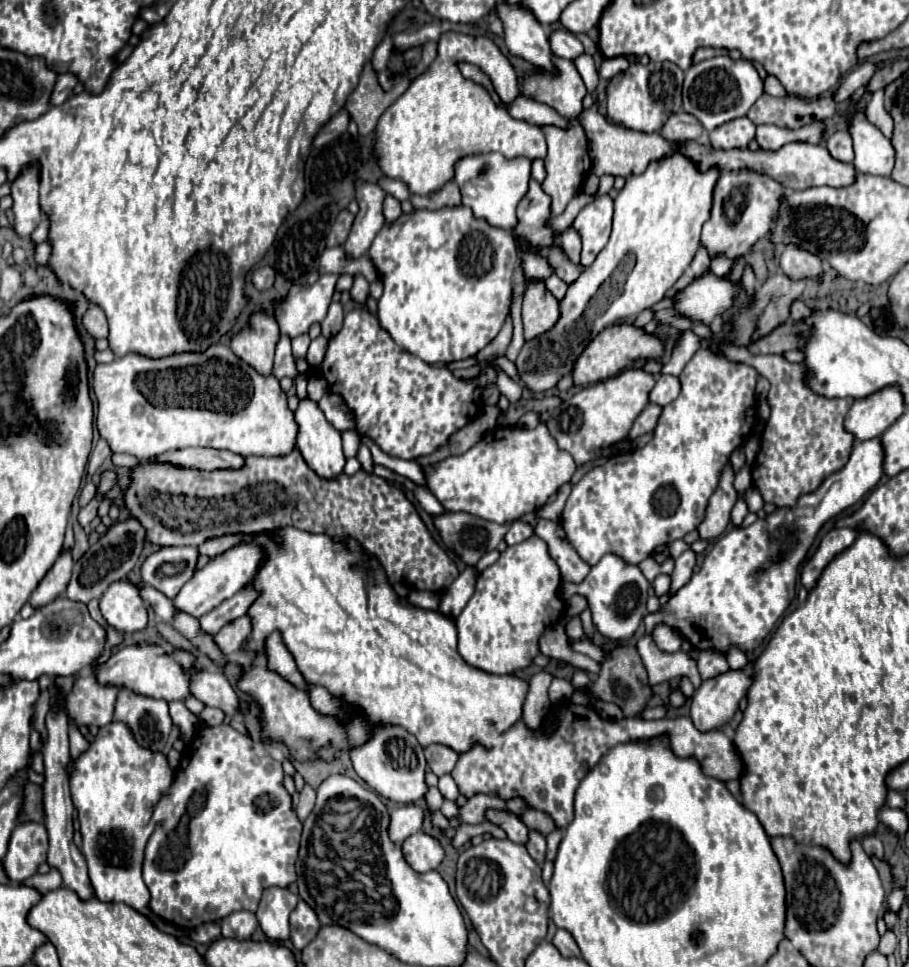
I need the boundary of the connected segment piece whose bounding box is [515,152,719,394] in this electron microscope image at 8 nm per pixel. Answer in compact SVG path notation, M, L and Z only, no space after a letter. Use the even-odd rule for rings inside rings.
M675 152L673 156L667 156L663 160L651 162L647 170L639 176L633 176L625 182L623 190L615 198L615 214L613 214L613 230L609 236L607 246L597 254L593 264L585 266L583 272L575 282L569 284L563 300L559 302L561 316L557 324L547 330L545 334L525 340L515 366L519 372L519 380L525 388L531 392L547 392L557 386L557 382L563 376L569 376L573 372L573 366L581 352L587 348L587 344L607 326L625 320L625 318L637 318L643 310L655 306L659 300L665 298L667 290L681 278L685 268L691 264L697 248L699 248L699 234L701 226L709 220L711 214L711 200L713 200L713 186L719 178L719 170L707 170L699 172L697 166ZM625 260L635 260L633 268L625 268Z

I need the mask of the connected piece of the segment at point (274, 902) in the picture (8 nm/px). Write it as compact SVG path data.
M267 888L263 892L257 920L271 942L283 942L289 938L289 914L295 910L297 902L299 896L287 888Z

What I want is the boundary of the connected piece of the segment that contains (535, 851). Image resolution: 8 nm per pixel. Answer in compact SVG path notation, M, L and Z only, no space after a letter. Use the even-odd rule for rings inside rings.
M529 832L529 842L527 842L527 852L529 856L537 862L545 862L545 838L539 832Z

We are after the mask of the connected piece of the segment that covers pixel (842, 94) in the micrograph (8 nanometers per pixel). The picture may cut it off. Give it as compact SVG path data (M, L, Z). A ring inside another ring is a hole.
M863 62L863 64L859 64L855 70L851 70L851 72L841 80L839 88L835 90L835 100L837 100L837 102L847 100L857 88L865 86L865 84L871 80L871 76L877 72L877 68L879 68L879 66L877 66L875 62Z

